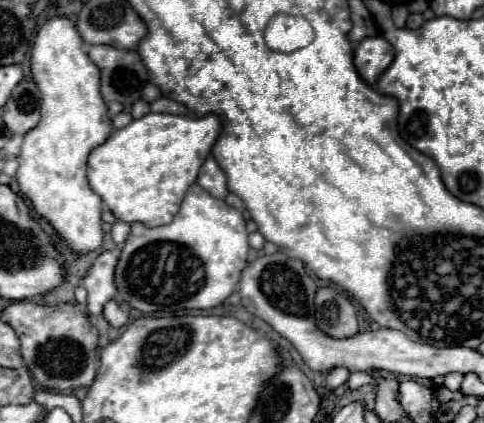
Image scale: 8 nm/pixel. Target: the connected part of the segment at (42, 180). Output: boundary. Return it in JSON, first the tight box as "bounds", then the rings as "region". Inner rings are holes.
{"bounds":[16,16,112,254],"region":[[[52,16],[38,28],[30,56],[30,70],[32,80],[36,82],[42,96],[42,118],[38,126],[24,136],[22,152],[18,156],[20,166],[16,180],[22,194],[34,204],[36,212],[56,228],[56,232],[70,244],[70,248],[78,254],[86,254],[102,244],[102,198],[88,184],[86,160],[88,154],[104,144],[112,132],[112,120],[100,94],[100,68],[88,58],[86,44],[76,24],[68,16]]]}

